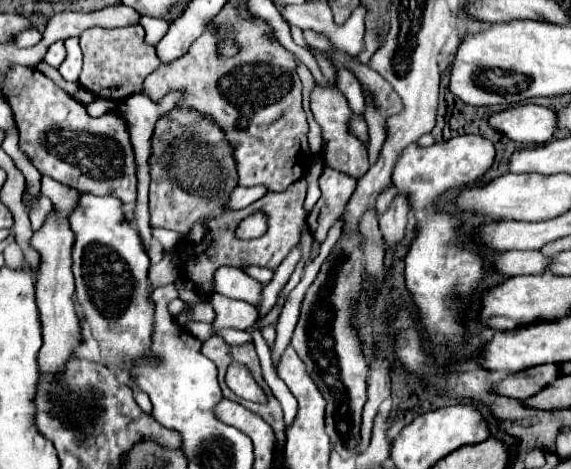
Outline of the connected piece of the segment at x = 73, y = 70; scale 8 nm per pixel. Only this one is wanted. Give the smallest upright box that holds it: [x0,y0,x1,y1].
[59,37,82,82]

